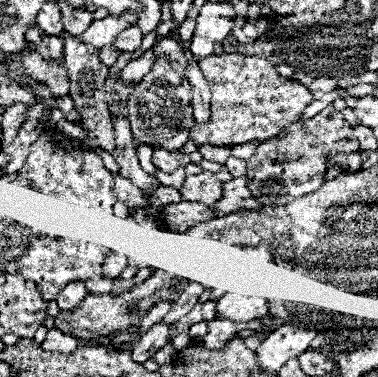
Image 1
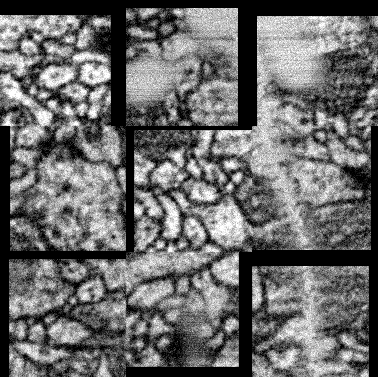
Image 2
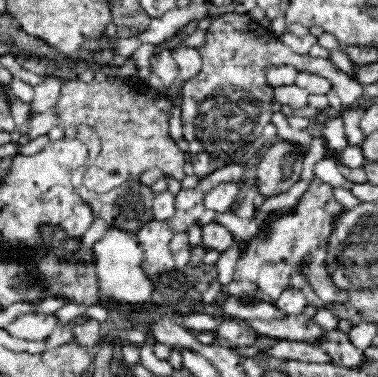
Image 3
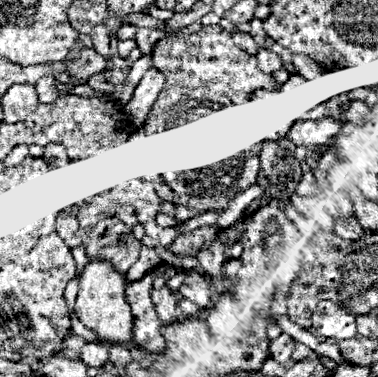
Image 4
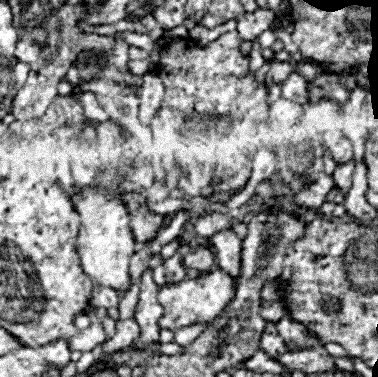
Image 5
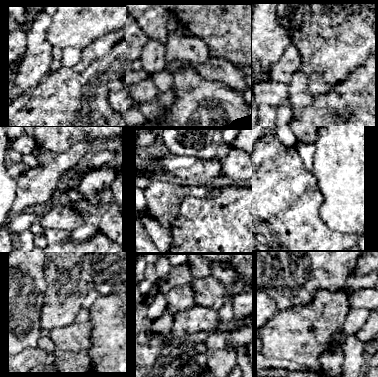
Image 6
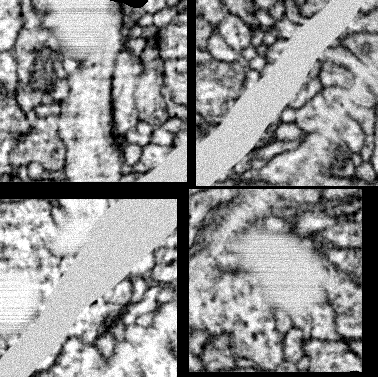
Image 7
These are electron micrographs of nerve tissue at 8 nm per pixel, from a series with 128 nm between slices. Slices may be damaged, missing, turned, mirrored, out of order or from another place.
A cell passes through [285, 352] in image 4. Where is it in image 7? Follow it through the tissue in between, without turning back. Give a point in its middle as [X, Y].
[293, 345]

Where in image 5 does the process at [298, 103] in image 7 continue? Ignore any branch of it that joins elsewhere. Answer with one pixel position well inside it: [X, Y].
[296, 88]

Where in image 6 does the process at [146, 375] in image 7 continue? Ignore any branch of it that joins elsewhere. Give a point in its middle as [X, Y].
[36, 65]

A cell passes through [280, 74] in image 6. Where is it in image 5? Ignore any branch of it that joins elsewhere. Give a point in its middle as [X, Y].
[150, 96]

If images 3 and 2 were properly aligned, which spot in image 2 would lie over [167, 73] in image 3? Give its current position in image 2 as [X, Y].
[195, 72]

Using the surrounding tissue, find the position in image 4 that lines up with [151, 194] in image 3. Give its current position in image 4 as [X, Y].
[133, 236]

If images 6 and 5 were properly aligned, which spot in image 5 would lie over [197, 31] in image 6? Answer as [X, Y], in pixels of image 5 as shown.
[310, 328]

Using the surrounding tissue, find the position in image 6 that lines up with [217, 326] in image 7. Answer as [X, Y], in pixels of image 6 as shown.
[82, 51]

